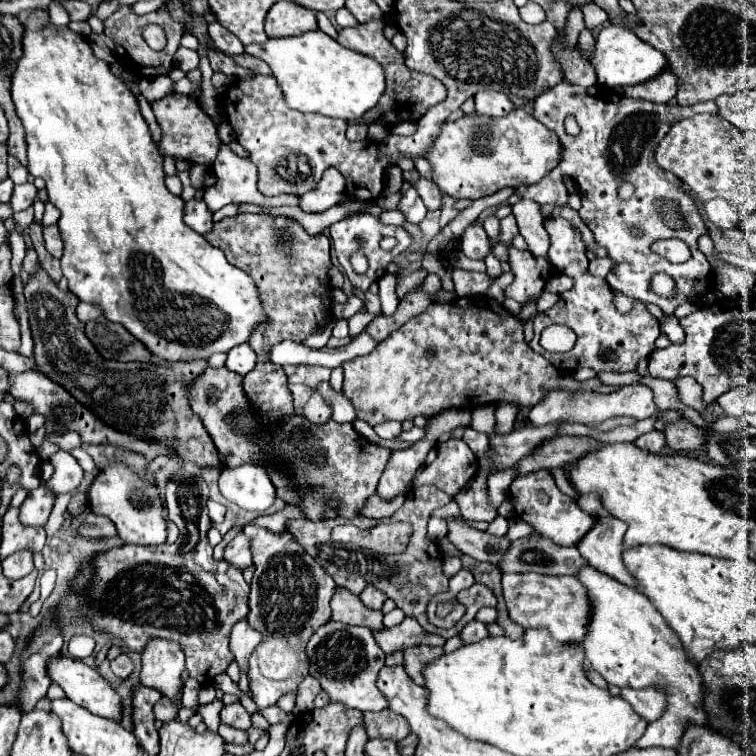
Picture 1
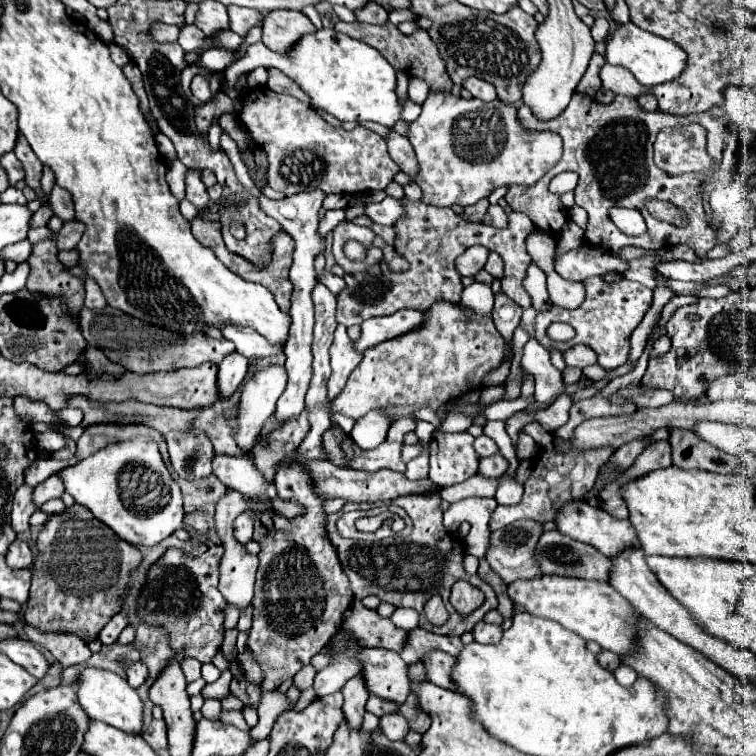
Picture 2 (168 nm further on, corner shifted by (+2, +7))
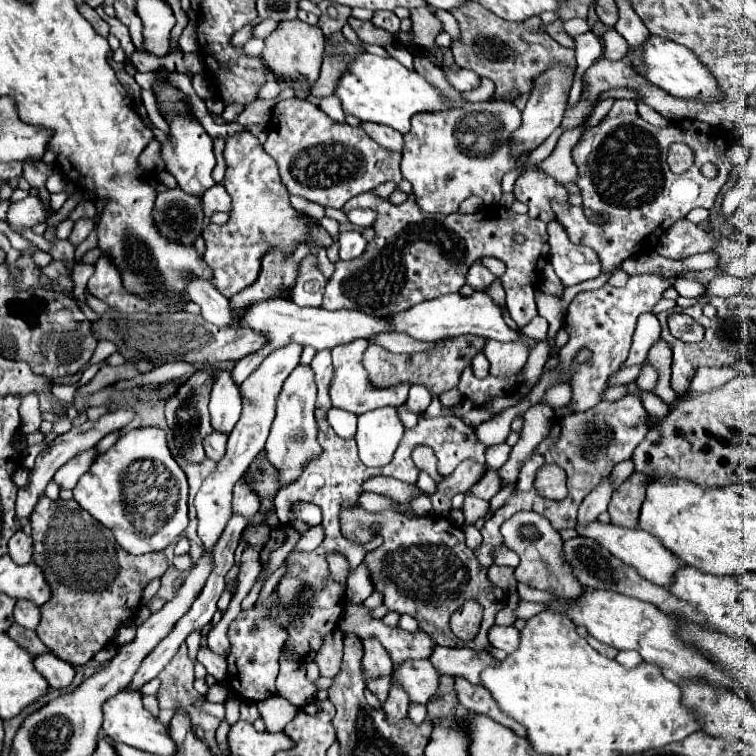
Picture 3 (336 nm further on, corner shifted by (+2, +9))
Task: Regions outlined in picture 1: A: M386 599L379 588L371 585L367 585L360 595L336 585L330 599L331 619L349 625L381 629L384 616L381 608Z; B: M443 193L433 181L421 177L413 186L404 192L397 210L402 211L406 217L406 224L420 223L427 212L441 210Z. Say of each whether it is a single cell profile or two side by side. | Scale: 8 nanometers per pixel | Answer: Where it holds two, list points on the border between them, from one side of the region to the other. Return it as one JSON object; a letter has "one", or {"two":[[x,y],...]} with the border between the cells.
{"A":{"two":[[359,595],[359,599],[367,607],[380,610]]},"B":{"two":[[413,184],[421,197],[428,210]]}}

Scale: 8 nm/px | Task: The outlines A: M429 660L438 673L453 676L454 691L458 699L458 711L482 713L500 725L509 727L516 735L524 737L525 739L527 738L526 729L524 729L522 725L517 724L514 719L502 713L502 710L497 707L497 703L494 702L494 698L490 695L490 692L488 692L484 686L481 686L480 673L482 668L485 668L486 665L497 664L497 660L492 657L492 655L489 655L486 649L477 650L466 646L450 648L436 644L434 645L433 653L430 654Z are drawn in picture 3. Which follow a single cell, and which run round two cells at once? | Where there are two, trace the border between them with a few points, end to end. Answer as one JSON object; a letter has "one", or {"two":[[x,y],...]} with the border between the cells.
{"A":{"two":[[453,676],[461,676],[471,683],[480,685]]}}

